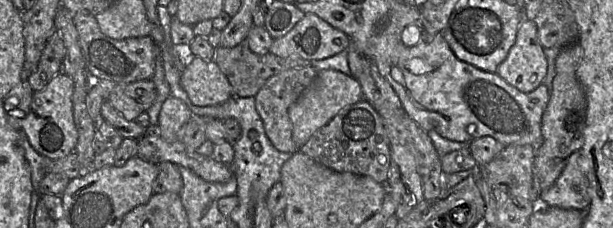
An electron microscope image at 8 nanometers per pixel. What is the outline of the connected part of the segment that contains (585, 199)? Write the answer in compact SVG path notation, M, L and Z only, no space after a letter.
M580 152L572 153L552 186L539 194L542 206L561 207L585 212L590 204L588 179L579 165Z

